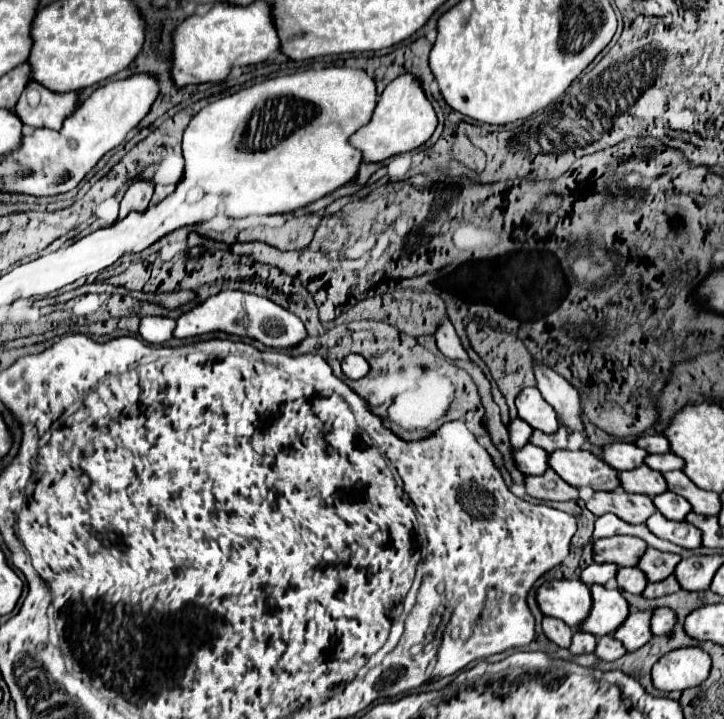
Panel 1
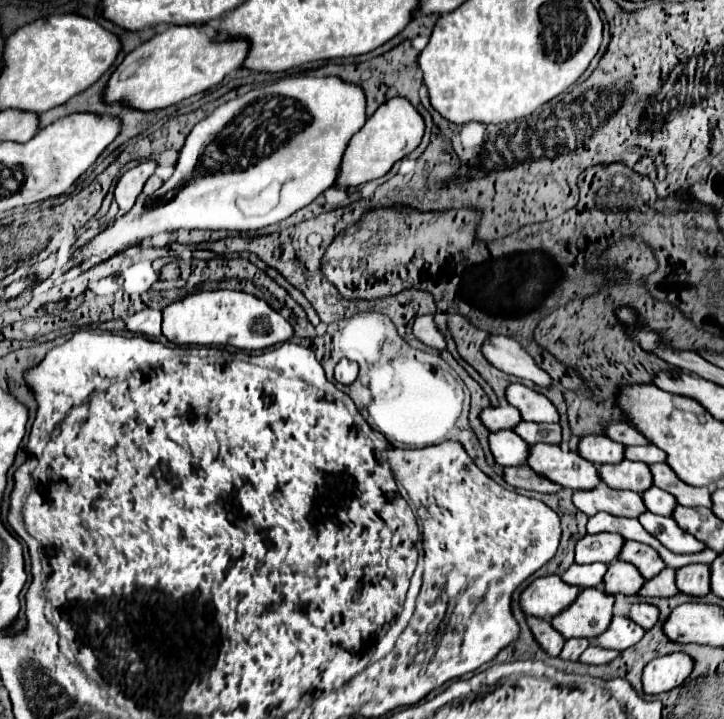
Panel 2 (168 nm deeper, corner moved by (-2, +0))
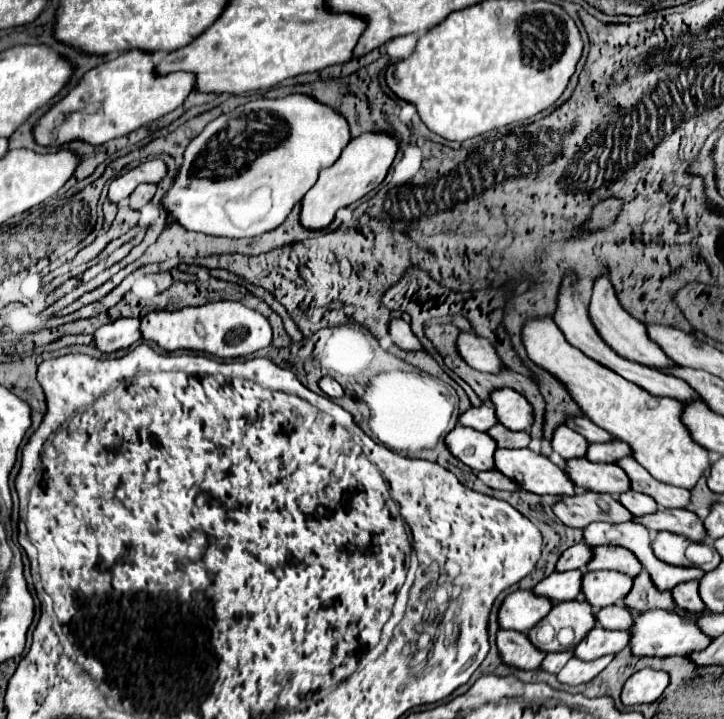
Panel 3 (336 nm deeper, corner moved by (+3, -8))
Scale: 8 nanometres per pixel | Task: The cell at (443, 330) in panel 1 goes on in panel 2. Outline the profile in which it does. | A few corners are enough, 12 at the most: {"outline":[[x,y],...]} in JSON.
{"outline":[[433,314],[417,316],[413,334],[423,344],[447,350]]}

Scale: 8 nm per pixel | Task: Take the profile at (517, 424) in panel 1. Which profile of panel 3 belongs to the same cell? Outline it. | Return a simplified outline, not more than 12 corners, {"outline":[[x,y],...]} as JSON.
{"outline":[[490,404],[468,408],[462,426],[484,432],[496,424]]}

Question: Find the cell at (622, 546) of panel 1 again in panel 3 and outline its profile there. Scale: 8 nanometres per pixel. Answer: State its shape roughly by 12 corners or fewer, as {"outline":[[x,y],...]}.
{"outline":[[584,542],[568,548],[556,562],[556,570],[582,570],[590,558]]}

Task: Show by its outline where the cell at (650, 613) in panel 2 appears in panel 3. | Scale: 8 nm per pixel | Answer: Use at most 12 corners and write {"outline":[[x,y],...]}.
{"outline":[[616,604],[600,608],[596,622],[608,630],[630,630],[630,612]]}

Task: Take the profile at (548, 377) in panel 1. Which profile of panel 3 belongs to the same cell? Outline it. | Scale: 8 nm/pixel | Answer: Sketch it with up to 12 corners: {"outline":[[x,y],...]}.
{"outline":[[460,332],[456,350],[474,370],[500,374],[492,342]]}

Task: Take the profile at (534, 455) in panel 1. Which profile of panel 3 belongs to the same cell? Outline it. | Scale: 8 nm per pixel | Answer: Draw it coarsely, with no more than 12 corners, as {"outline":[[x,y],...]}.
{"outline":[[456,426],[446,448],[472,470],[492,470],[496,442]]}

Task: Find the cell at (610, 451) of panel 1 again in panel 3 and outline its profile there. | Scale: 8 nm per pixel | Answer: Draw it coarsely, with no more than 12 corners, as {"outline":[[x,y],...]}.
{"outline":[[556,426],[552,448],[564,460],[586,454],[588,442],[568,426]]}

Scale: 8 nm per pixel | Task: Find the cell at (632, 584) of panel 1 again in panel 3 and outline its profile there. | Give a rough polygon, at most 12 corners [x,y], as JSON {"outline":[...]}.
{"outline":[[612,570],[584,572],[592,610],[618,604],[632,578]]}

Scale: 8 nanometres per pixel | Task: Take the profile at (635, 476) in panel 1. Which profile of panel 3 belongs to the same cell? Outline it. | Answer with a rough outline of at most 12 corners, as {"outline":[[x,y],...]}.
{"outline":[[566,460],[576,486],[618,496],[630,490],[616,464]]}

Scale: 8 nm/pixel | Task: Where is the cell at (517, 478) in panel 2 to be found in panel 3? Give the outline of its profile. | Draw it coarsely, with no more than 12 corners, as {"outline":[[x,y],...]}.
{"outline":[[498,470],[476,474],[486,486],[496,490],[518,490],[518,486]]}

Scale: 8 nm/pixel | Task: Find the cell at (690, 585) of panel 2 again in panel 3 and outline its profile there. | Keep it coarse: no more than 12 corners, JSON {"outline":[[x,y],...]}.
{"outline":[[696,580],[672,588],[682,610],[700,614],[706,608]]}

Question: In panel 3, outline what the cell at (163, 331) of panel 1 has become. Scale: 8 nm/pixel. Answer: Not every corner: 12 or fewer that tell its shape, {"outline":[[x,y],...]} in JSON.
{"outline":[[120,318],[94,332],[102,354],[126,350],[140,340],[136,318]]}

